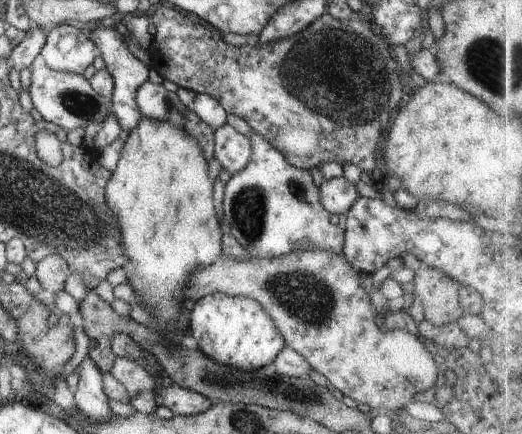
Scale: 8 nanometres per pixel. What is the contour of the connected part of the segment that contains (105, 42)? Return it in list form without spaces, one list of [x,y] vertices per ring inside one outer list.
[[[98,22],[90,24],[94,29],[90,32],[89,38],[98,46],[100,56],[104,59],[105,69],[110,72],[114,82],[113,94],[110,97],[111,112],[116,116],[123,129],[128,132],[132,131],[143,118],[142,112],[138,109],[135,95],[138,87],[150,77],[149,67],[132,54],[124,37],[118,31],[119,28],[116,26],[103,27]]]

